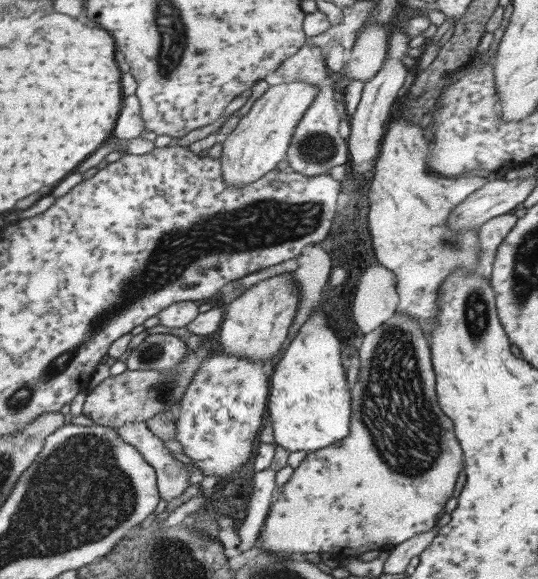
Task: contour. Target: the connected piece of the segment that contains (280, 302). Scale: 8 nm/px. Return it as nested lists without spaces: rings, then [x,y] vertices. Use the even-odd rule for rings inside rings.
[[[293,272],[281,273],[268,279],[265,279],[253,287],[250,287],[231,303],[226,305],[225,318],[220,324],[221,332],[219,332],[219,344],[221,350],[227,352],[227,355],[235,355],[235,357],[247,357],[253,363],[257,361],[267,361],[269,358],[278,357],[284,348],[284,345],[290,339],[292,322],[296,317],[299,308],[299,290],[294,286]]]

